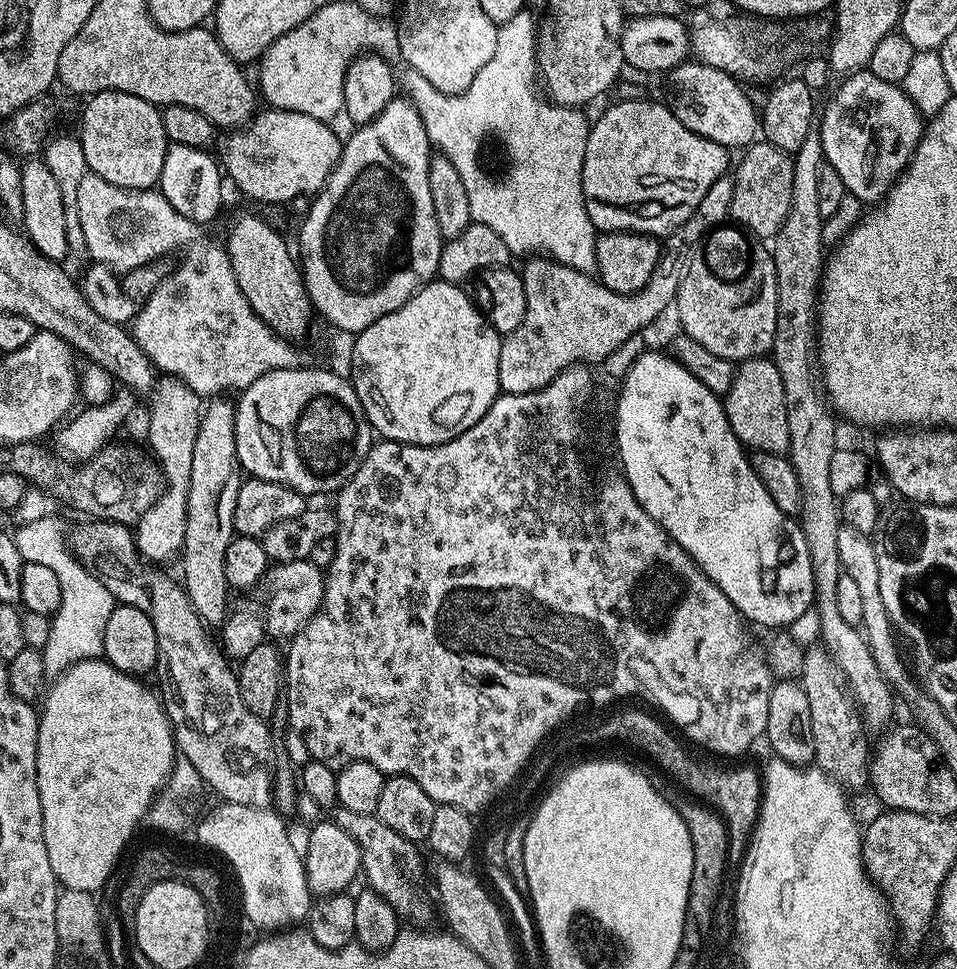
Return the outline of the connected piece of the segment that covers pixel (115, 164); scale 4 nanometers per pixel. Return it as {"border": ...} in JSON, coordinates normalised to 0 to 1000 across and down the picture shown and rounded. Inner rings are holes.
{"border":[[[102,95],[91,100],[84,120],[82,141],[89,159],[91,176],[129,194],[163,194],[178,146],[169,130],[168,112],[140,97]]]}

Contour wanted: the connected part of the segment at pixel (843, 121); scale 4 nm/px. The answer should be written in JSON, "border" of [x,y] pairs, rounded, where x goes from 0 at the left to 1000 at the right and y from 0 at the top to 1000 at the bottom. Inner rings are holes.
{"border":[[[906,72],[885,75],[879,83],[882,84],[875,89],[874,100],[862,111],[860,108],[855,124],[861,164],[864,169],[871,171],[871,175],[876,175],[883,198],[894,201],[904,212],[911,213],[923,206],[928,195],[948,175],[959,147],[966,140],[968,124],[939,87],[922,85],[922,80],[913,80],[913,76]]]}

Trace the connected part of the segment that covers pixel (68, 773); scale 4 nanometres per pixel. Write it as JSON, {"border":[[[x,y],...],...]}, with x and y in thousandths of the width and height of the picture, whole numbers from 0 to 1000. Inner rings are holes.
{"border":[[[108,679],[89,681],[86,692],[92,698],[64,693],[45,719],[46,735],[44,731],[41,736],[38,806],[40,824],[44,828],[44,861],[48,881],[52,884],[52,898],[56,898],[60,909],[68,917],[100,923],[116,906],[146,845],[156,841],[163,822],[172,816],[186,783],[186,773],[171,724],[162,709],[154,710],[147,699],[132,696]]]}

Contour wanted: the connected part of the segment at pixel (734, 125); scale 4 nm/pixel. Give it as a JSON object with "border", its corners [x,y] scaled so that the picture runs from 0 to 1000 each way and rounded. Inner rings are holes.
{"border":[[[718,62],[702,70],[698,82],[702,91],[700,110],[719,134],[762,155],[775,155],[789,148],[794,136],[794,118],[769,79],[731,63]]]}

